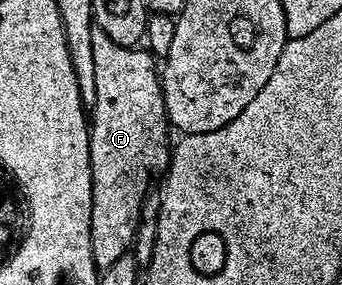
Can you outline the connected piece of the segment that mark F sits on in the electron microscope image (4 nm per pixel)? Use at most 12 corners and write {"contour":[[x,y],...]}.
{"contour":[[96,26],[91,249],[130,254],[169,170],[159,63]]}

